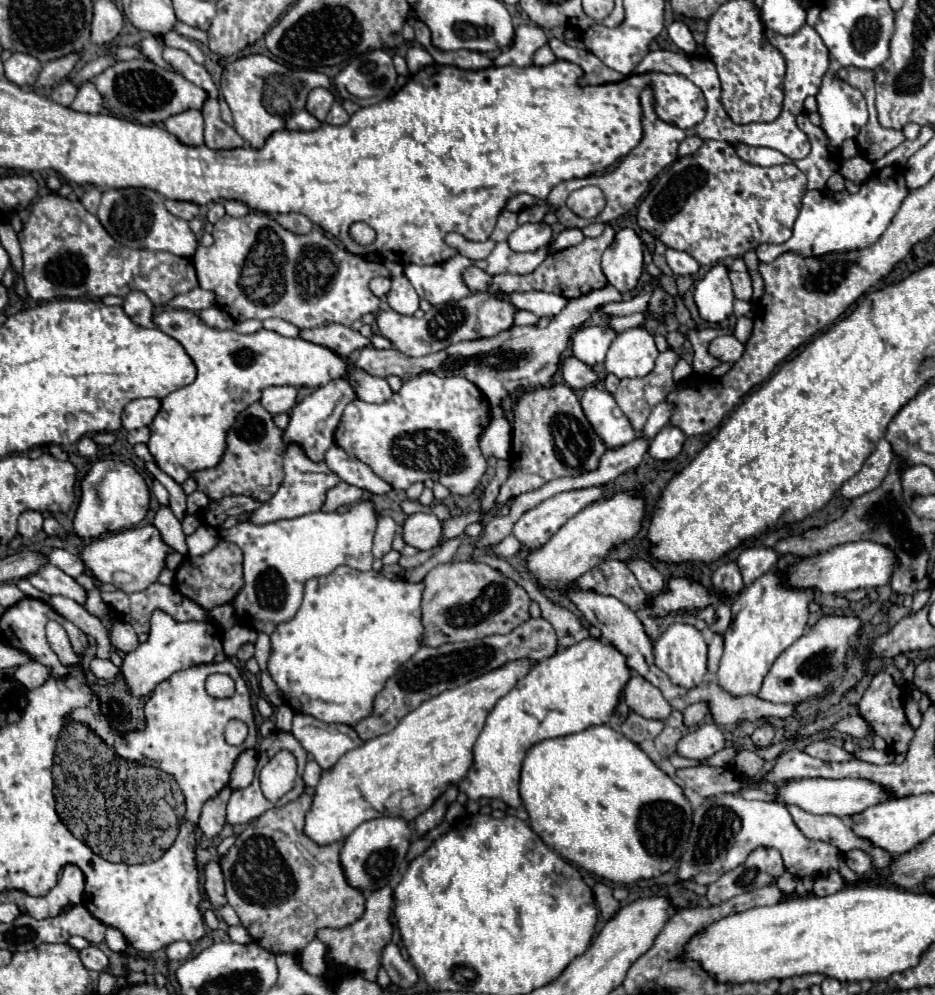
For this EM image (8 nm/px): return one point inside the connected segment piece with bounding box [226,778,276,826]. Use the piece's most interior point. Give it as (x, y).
(246, 805)

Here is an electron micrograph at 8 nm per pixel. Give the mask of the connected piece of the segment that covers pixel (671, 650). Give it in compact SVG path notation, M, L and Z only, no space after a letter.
M672 624L656 642L654 648L654 658L656 658L656 666L668 674L668 678L672 680L672 684L682 686L682 688L696 688L704 682L706 678L706 654L708 654L708 646L702 638L702 634L690 626L690 624Z

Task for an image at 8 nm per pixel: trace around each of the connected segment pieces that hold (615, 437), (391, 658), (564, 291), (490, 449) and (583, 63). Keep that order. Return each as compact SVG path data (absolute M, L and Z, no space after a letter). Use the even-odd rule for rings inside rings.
M590 386L584 390L580 402L584 414L588 416L596 434L604 440L606 448L618 448L636 438L636 432L632 430L624 412L618 408L612 394Z
M338 566L328 576L310 578L304 586L304 600L298 614L290 622L278 624L272 636L274 640L271 640L272 654L268 660L268 670L272 680L282 690L284 702L290 708L298 708L326 724L356 726L356 722L360 722L364 716L370 716L374 698L380 688L384 688L388 676L392 676L392 672L410 660L422 646L422 592L424 582L414 584L408 580L388 580L382 572L360 572L348 566Z
M606 226L604 234L598 236L598 238L584 238L576 246L570 246L570 248L560 250L560 252L552 252L532 274L526 274L526 276L500 274L500 276L494 276L494 280L504 280L504 292L542 290L542 292L560 294L568 300L584 296L584 294L598 290L598 288L604 288L608 284L608 280L606 280L606 276L602 274L602 268L600 268L600 258L604 254L604 250L612 244L614 236L616 236L616 230L612 226Z
M506 416L494 418L480 436L480 450L484 456L508 458L512 446L512 426Z
M552 38L548 42L548 46L554 50L556 58L560 60L568 60L568 62L574 62L578 64L584 75L579 79L579 85L596 85L600 82L616 82L616 80L622 80L624 76L620 76L620 73L608 68L605 64L602 64L596 56L592 56L588 50L584 48L574 48L574 46L568 46L566 42L558 40L558 38Z

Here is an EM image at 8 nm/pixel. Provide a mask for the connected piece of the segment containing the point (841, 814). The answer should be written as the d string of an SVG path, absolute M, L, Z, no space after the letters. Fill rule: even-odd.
M852 778L790 780L784 786L780 786L776 794L778 794L780 804L796 804L796 806L800 806L802 810L806 810L810 814L832 814L832 816L838 816L838 818L846 818L846 816L862 812L862 810L866 810L874 804L882 804L882 802L888 802L888 800L896 798L886 788L880 788L880 784L872 784L870 780L852 780Z

